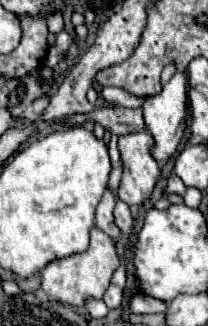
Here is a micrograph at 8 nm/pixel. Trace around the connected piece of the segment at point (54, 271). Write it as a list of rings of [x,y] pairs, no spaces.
[[[93,227],[91,243],[89,243],[87,251],[65,257],[65,259],[57,259],[41,271],[41,279],[43,279],[41,289],[45,291],[45,295],[51,301],[59,301],[59,303],[71,305],[71,307],[81,307],[87,297],[103,297],[119,263],[121,263],[121,257],[117,253],[115,241],[109,235],[105,235],[101,229]]]

